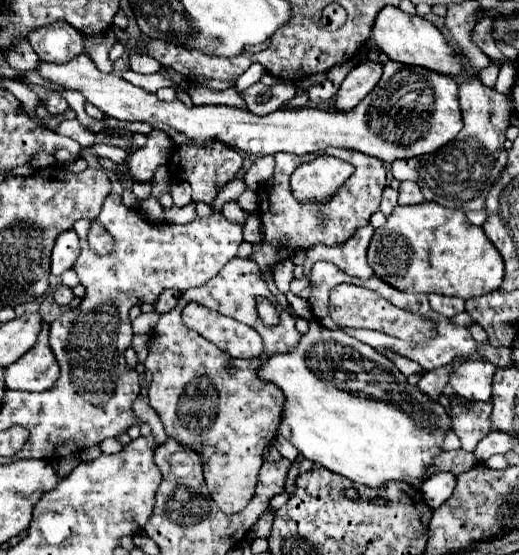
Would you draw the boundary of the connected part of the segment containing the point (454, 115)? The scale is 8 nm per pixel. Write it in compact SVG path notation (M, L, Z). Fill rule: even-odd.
M79 53L79 57L61 65L39 61L37 73L51 83L83 93L85 99L99 107L107 117L121 121L149 121L155 129L163 129L171 135L177 145L187 145L189 141L195 145L209 145L207 141L219 139L229 147L237 147L249 155L253 153L255 157L273 155L277 151L303 155L317 153L327 147L345 147L391 163L395 159L433 153L457 137L463 127L463 117L459 111L457 83L451 75L437 75L425 67L395 61L387 61L383 69L383 77L375 89L351 111L331 113L303 107L273 111L265 117L257 117L247 109L225 105L201 105L189 109L181 101L161 103L153 93L127 83L123 77L113 73L103 75L85 53ZM411 91L419 97L405 97Z

